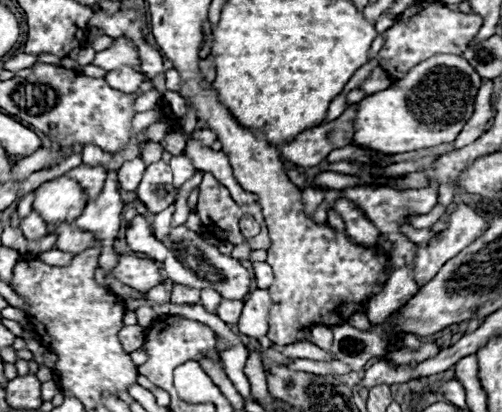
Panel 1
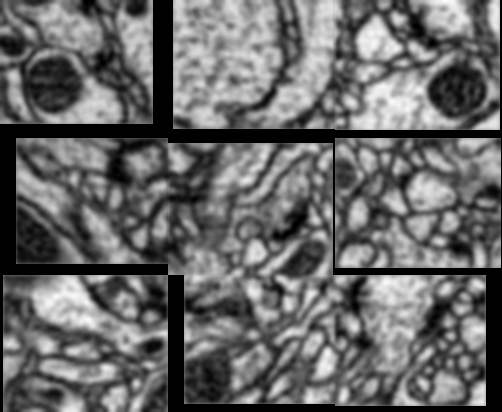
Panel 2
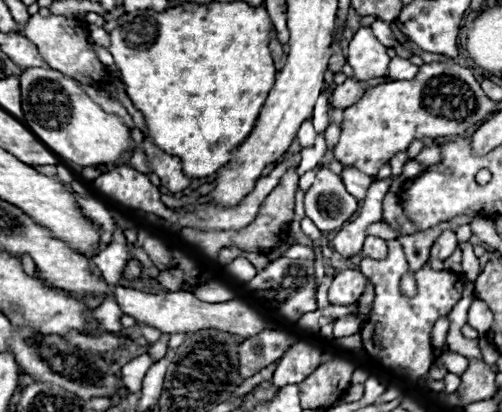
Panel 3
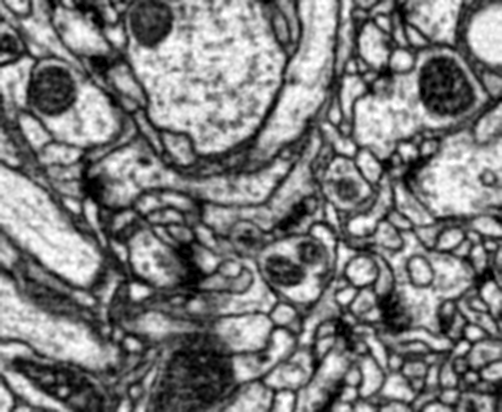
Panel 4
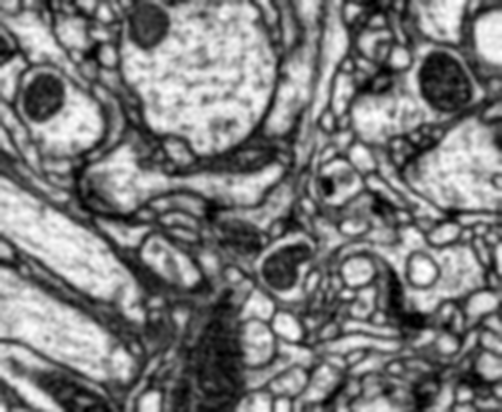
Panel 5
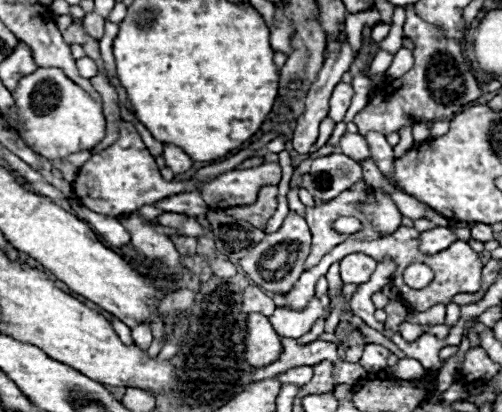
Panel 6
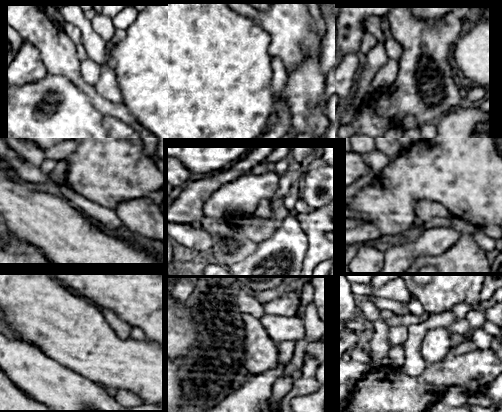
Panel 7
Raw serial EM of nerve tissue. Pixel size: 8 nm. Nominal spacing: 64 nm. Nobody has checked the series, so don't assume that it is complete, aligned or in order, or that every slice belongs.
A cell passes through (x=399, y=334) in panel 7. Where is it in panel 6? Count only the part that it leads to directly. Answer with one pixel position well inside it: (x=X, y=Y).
(x=397, y=312)

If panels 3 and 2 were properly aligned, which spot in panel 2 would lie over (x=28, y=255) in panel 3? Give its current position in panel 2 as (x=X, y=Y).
(x=32, y=287)

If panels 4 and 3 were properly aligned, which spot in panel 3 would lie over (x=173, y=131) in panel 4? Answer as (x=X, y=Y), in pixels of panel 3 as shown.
(x=165, y=152)

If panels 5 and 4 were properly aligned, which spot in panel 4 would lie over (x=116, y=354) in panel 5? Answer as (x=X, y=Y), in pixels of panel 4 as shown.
(x=112, y=347)

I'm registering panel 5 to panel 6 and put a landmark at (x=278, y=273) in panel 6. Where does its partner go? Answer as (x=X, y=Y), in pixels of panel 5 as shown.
(x=282, y=277)

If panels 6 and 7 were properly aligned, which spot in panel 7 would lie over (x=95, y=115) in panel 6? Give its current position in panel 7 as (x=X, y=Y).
(x=102, y=121)

